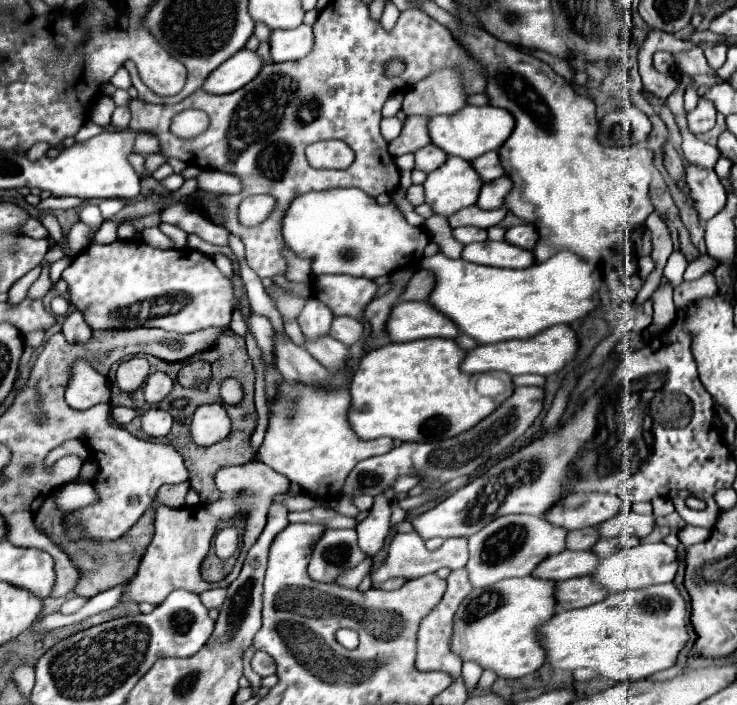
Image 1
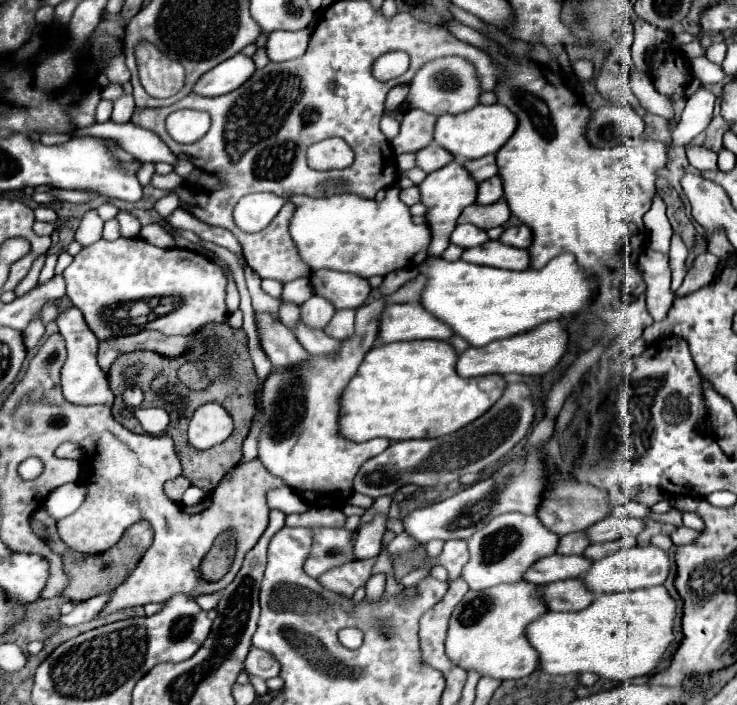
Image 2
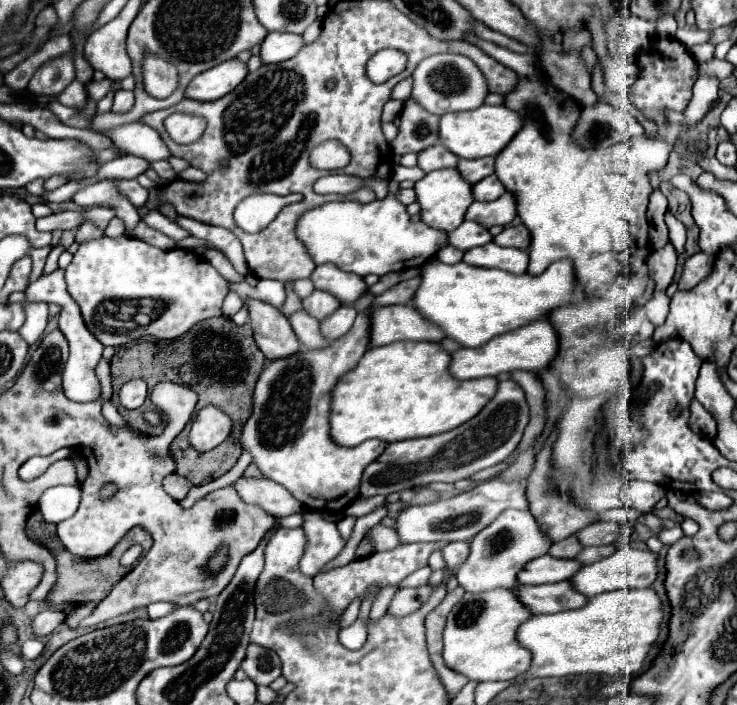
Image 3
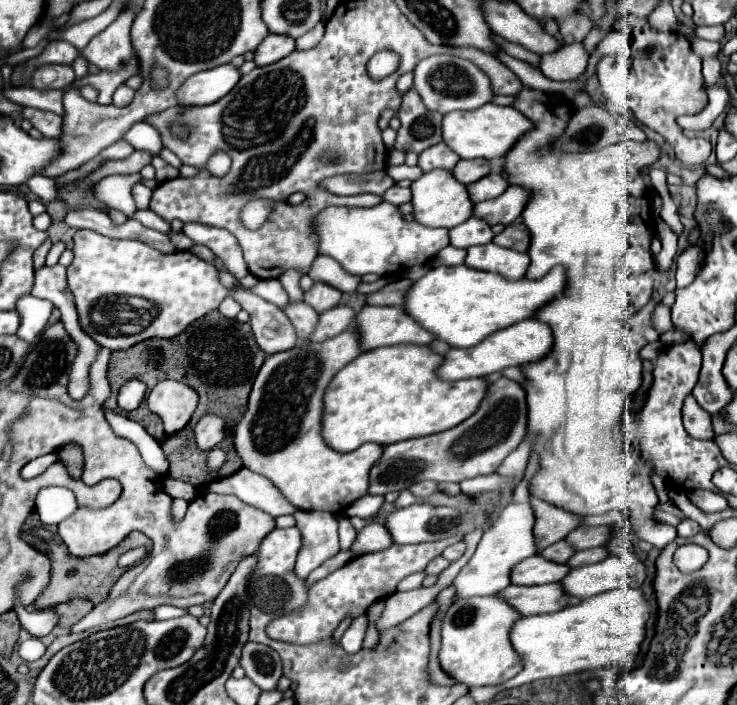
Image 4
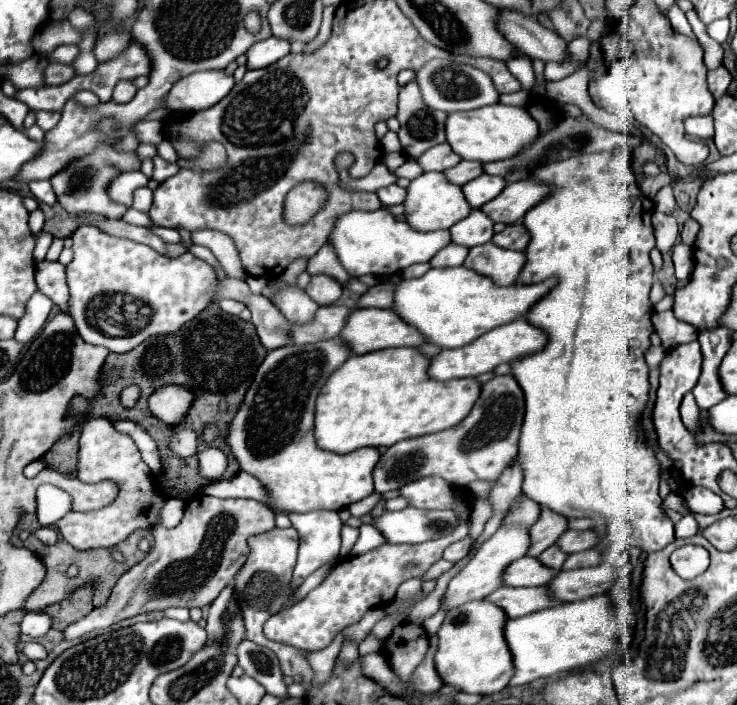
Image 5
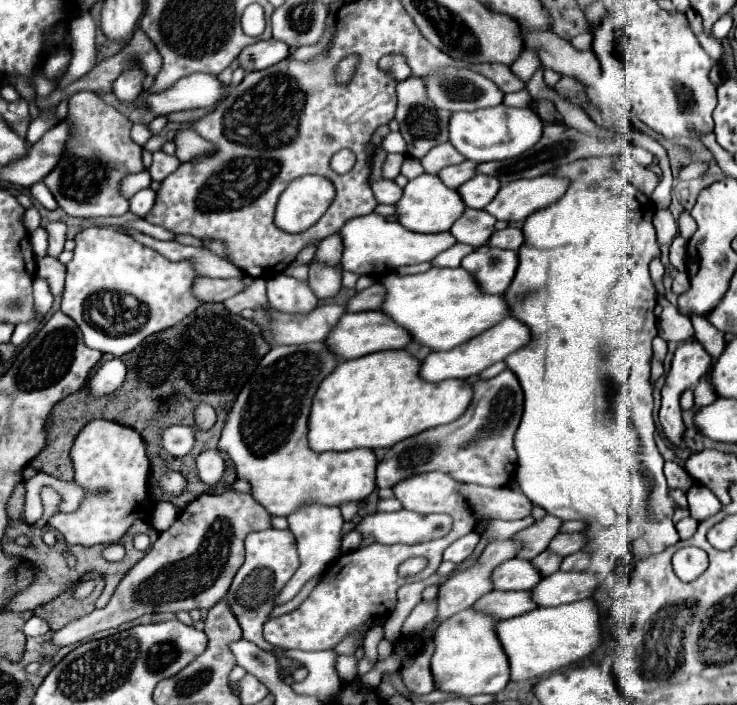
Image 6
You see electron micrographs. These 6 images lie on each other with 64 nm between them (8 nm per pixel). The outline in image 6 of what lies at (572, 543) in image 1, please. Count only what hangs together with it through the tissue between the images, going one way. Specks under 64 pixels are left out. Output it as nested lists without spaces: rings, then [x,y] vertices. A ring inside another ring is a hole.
[[[542,552],[540,556],[536,556],[532,560],[532,566],[536,566],[536,570],[542,574],[542,576],[550,576],[554,572],[558,572],[560,568],[560,562],[562,562],[562,556],[558,554],[552,554],[552,552]]]

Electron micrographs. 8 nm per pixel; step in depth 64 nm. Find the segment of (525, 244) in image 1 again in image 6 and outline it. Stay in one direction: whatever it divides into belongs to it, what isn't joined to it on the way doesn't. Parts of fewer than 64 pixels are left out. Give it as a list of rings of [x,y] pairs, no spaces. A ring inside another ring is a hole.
[[[504,228],[504,230],[496,230],[490,240],[488,240],[488,246],[494,246],[494,248],[508,248],[508,250],[518,250],[520,244],[524,242],[524,236],[522,236],[522,230],[520,228]]]

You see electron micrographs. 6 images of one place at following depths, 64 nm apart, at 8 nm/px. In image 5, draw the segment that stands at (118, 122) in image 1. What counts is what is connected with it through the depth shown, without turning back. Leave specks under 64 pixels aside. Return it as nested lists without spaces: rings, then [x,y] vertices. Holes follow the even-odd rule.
[[[120,80],[120,84],[116,84],[114,88],[114,96],[112,100],[116,100],[118,104],[124,104],[128,100],[132,100],[132,96],[136,96],[138,88],[134,86],[134,80]]]

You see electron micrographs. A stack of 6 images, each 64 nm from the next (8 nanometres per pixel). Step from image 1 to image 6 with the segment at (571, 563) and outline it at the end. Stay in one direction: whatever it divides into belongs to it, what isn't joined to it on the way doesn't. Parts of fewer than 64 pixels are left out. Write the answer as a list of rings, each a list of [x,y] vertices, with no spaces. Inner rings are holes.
[[[512,558],[506,560],[504,564],[500,564],[500,568],[496,568],[496,572],[492,572],[492,586],[496,590],[530,590],[534,584],[540,582],[540,574],[538,570],[520,558]]]

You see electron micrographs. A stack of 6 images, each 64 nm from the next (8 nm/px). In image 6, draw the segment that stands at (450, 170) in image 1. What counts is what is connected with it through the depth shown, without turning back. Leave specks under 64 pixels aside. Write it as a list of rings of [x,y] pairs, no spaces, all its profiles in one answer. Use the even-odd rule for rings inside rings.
[[[422,174],[414,180],[410,180],[404,188],[402,200],[398,200],[396,204],[396,220],[412,230],[412,232],[446,232],[450,230],[450,226],[462,216],[464,212],[464,202],[460,200],[460,194],[456,190],[450,190],[442,184],[442,180],[438,180],[438,176],[434,174]]]

